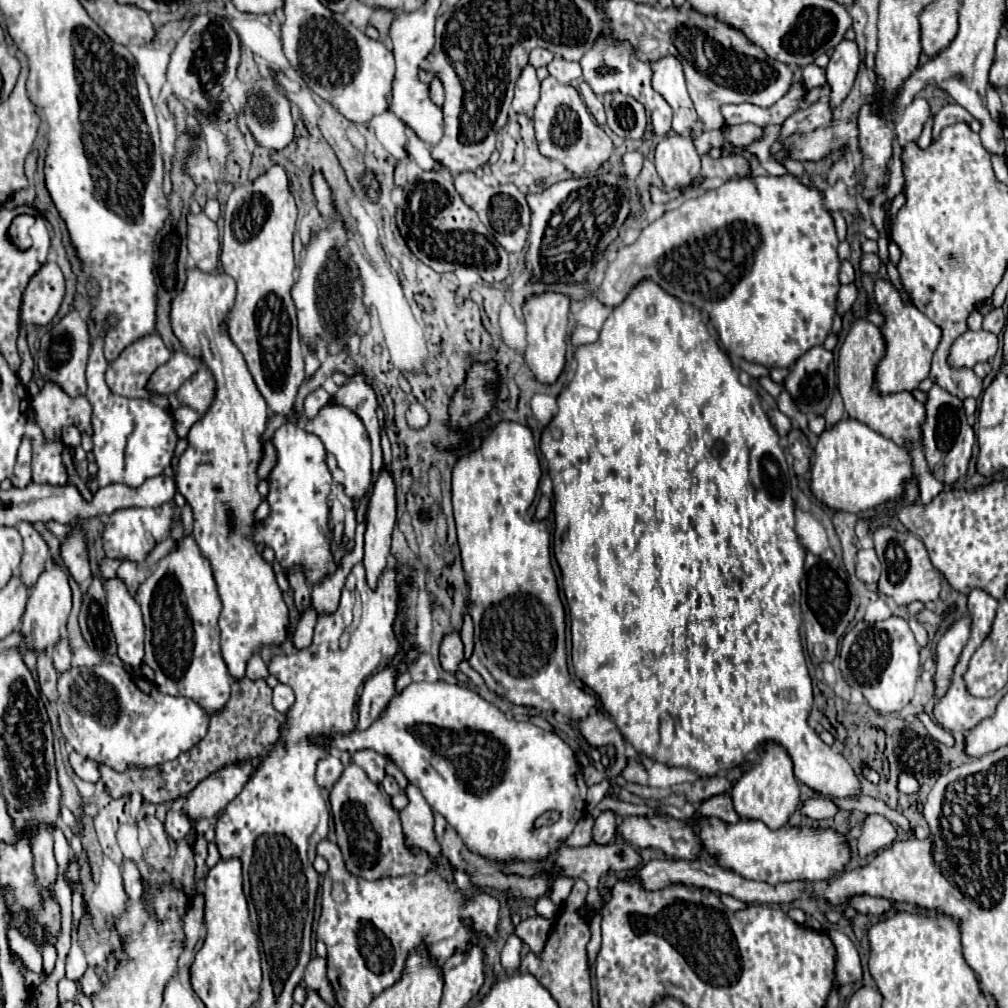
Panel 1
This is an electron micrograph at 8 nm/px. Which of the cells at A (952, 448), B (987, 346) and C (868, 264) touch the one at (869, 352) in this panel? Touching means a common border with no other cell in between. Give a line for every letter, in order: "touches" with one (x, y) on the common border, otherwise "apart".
A: touches (920, 423)
B: apart
C: apart

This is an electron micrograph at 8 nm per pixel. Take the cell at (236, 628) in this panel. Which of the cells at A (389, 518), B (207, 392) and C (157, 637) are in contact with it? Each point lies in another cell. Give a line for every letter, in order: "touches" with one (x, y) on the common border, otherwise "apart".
A: apart
B: touches (215, 387)
C: touches (220, 601)

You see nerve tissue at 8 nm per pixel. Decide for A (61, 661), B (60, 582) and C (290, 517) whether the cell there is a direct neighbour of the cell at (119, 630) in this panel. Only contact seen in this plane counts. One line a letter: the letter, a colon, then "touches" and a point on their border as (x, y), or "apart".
A: apart
B: apart
C: apart

